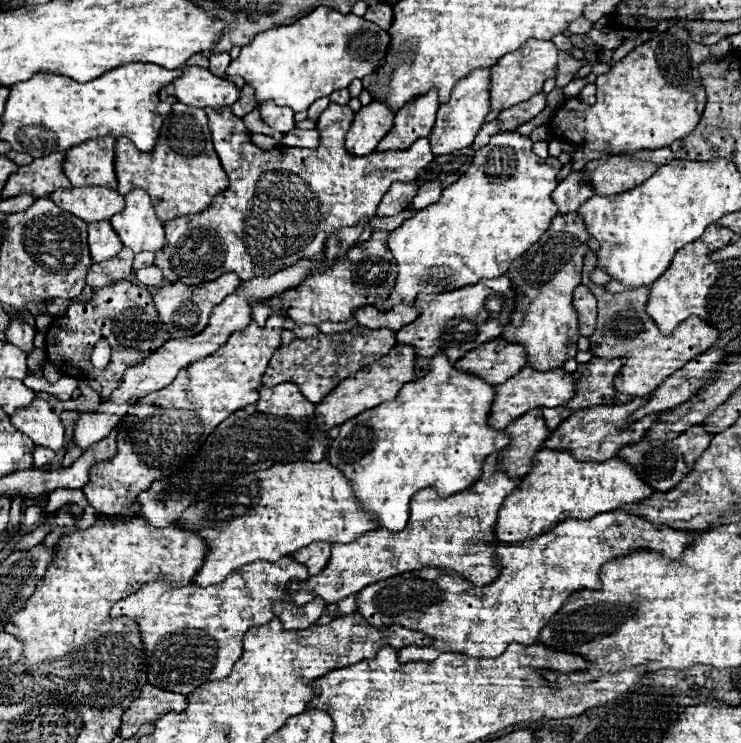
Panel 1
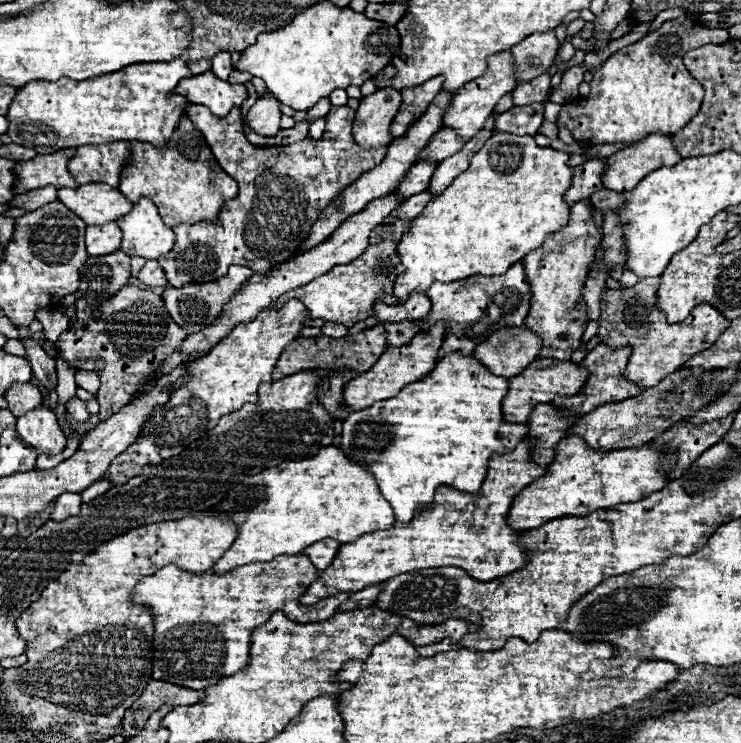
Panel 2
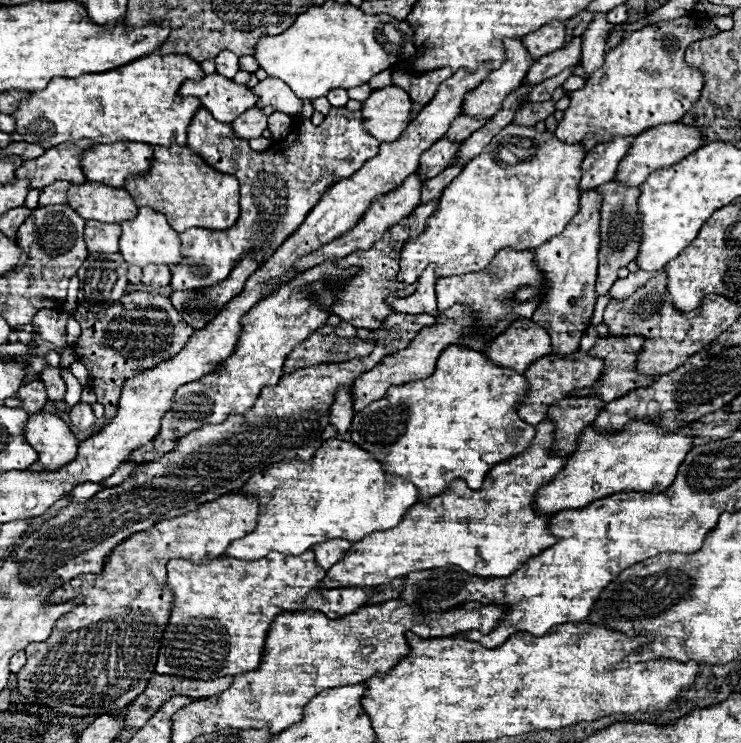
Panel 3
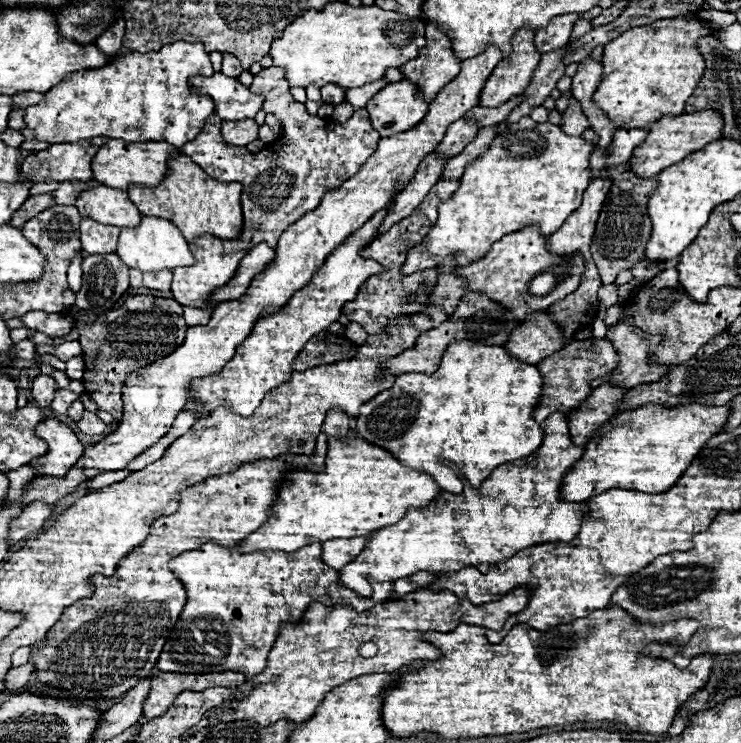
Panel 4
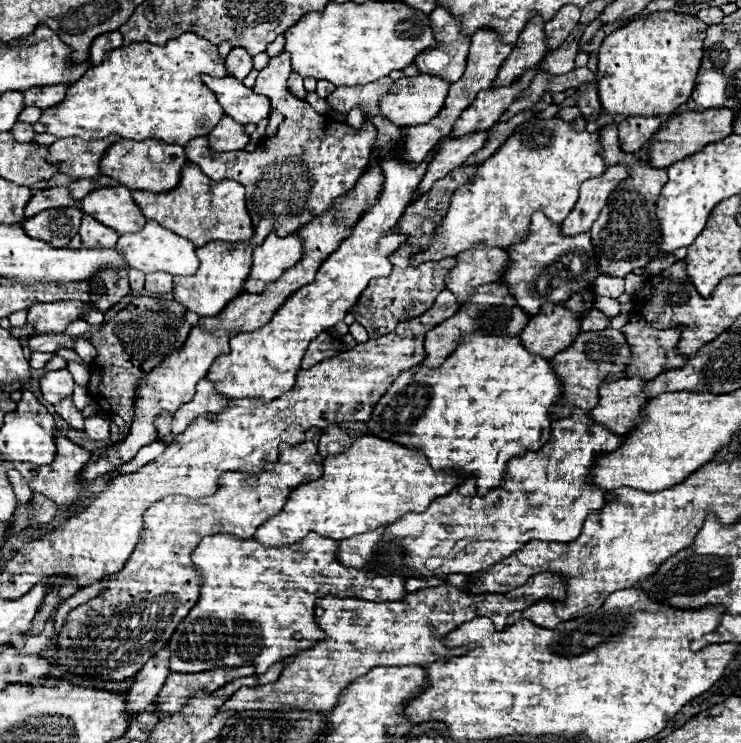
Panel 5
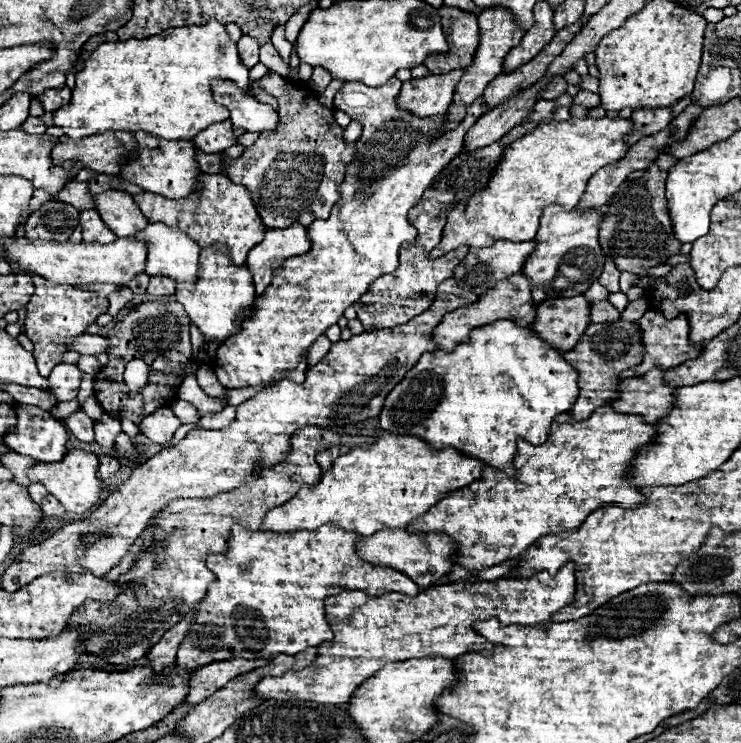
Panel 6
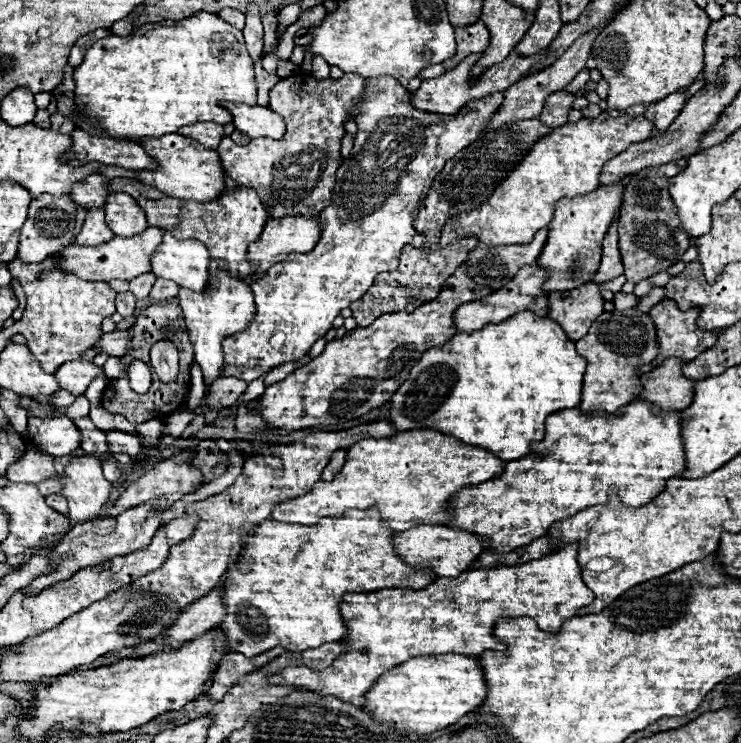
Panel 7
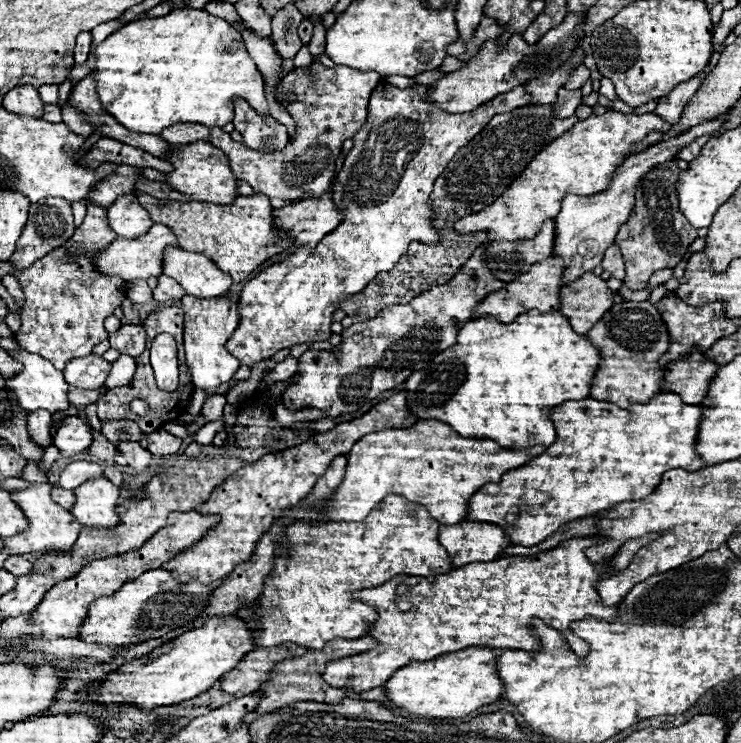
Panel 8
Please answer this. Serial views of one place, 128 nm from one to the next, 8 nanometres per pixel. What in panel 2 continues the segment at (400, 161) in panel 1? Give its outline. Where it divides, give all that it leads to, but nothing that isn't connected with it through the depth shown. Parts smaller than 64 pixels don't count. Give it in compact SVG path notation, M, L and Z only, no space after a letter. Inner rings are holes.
M190 104L188 116L198 126L202 136L206 138L206 142L212 148L218 164L226 170L226 174L230 174L238 182L240 190L238 190L238 196L234 200L228 200L220 208L216 222L204 222L202 220L202 222L196 222L192 226L180 224L180 226L172 228L176 234L176 244L170 250L170 254L160 256L158 262L166 272L168 284L174 288L182 288L182 284L188 284L188 282L196 282L196 284L214 282L214 280L226 276L230 264L246 266L254 272L264 274L270 268L274 268L276 264L290 260L294 256L294 252L302 246L302 242L308 238L312 224L320 218L324 208L328 208L332 204L330 200L334 200L346 186L356 182L364 172L372 170L374 166L378 166L386 158L384 146L364 150L354 144L354 138L350 132L352 122L354 122L354 110L347 105L331 106L330 112L326 116L324 136L322 136L322 140L312 144L310 160L308 160L308 142L306 142L306 146L298 146L298 142L290 144L290 146L272 146L272 148L252 146L246 140L239 108L230 110L230 114L224 118L218 118L208 108L194 108ZM440 130L440 132L436 132L436 136L430 138L430 144L426 144L426 148L422 148L416 162L422 162L422 160L440 162L440 160L452 156L454 152L458 152L462 148L462 144L466 144L466 142L458 140L454 130Z

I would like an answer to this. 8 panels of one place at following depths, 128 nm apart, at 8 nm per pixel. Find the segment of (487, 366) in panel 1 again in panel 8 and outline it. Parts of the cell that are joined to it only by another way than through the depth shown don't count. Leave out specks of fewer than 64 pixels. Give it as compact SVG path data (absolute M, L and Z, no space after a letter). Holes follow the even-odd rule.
M592 272L560 288L560 312L578 334L586 334L612 308L612 300L614 292L608 288L606 280Z

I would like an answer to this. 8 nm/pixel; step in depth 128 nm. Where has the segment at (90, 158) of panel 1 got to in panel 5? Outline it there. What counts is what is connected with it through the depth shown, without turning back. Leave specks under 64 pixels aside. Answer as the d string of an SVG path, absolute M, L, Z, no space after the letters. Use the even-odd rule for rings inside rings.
M120 140L112 144L106 156L100 160L102 176L114 178L122 186L130 190L146 190L146 192L168 192L176 188L178 174L186 164L186 154L182 146L176 144L162 144L156 140Z

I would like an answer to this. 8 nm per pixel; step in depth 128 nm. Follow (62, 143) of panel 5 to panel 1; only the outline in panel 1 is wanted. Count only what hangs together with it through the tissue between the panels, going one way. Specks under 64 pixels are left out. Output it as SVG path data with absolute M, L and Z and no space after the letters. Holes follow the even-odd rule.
M56 152L46 158L36 158L32 164L18 166L18 172L10 176L2 190L2 200L22 194L48 198L58 188L72 188L66 176L62 176L62 162L64 152Z

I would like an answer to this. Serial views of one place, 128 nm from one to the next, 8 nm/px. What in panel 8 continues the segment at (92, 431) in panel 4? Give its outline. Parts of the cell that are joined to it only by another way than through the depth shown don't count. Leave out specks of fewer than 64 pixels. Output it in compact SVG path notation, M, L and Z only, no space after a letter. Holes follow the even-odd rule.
M120 442L118 452L124 454L124 458L128 460L128 466L138 468L138 470L146 468L150 464L150 458L152 458L152 454L148 450L144 450L138 442Z

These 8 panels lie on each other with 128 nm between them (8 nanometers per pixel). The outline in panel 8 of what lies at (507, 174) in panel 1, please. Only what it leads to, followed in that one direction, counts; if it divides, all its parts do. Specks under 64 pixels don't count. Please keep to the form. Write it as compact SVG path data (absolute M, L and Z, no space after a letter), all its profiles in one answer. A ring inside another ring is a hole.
M612 110L602 116L592 114L590 118L574 124L566 136L562 134L558 140L552 140L542 152L538 152L538 156L534 156L534 160L530 160L530 164L526 164L526 170L520 172L518 180L514 180L514 184L494 200L494 204L478 214L460 218L454 224L454 230L458 234L486 232L488 240L530 240L540 232L544 220L556 218L566 194L592 196L602 192L610 184L612 172L630 152L632 144L640 142L650 132L668 130L670 124L654 114L620 114Z

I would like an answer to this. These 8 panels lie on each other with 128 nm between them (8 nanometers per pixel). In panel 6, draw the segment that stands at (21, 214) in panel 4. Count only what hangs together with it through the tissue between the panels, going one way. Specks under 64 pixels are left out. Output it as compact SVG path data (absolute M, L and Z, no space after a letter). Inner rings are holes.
M68 182L60 192L52 194L52 200L66 202L78 210L94 208L94 200L88 194L88 182Z

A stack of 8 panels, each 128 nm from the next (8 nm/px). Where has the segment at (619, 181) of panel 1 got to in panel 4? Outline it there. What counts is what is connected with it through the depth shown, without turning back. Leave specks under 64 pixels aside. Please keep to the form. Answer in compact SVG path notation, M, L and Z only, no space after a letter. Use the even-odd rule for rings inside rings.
M704 110L696 114L680 114L680 116L664 116L648 126L646 140L634 150L630 158L630 170L640 178L652 178L664 168L682 162L688 154L702 150L706 144L720 138L722 116L714 110Z

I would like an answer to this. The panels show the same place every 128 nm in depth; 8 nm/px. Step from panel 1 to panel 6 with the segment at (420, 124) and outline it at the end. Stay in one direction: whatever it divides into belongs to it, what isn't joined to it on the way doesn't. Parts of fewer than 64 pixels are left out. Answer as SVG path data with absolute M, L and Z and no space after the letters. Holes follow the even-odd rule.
M442 6L438 14L442 18L444 32L450 38L450 50L426 58L424 66L432 74L448 74L452 70L466 68L472 62L480 32L474 14L462 12L458 8L446 8L446 6Z

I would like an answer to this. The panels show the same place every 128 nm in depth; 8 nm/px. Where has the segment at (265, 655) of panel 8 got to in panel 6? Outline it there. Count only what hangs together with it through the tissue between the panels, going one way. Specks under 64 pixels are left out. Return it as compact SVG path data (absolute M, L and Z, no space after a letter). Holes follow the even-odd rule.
M244 658L206 664L200 670L192 672L190 682L188 682L190 692L188 692L184 702L194 706L194 704L206 700L208 696L212 696L218 688L222 688L232 678L236 678L240 674L246 674L254 668L262 668L262 666L266 666L266 660L244 660Z

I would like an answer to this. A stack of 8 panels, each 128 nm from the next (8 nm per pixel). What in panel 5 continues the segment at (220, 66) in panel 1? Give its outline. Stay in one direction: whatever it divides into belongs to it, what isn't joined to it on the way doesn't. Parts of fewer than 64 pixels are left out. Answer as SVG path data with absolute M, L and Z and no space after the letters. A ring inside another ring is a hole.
M232 48L226 58L226 68L232 78L244 80L248 76L248 72L252 70L252 58L248 56L248 52L244 48Z

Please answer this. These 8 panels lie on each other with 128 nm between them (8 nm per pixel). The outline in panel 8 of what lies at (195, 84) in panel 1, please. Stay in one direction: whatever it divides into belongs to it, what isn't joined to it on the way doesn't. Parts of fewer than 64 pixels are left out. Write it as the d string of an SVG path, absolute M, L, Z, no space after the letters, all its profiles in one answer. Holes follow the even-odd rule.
M234 100L234 112L236 118L232 123L236 130L244 136L244 144L248 148L260 150L260 152L272 152L282 150L288 142L286 126L274 120L272 116L258 116L250 104L244 100Z

